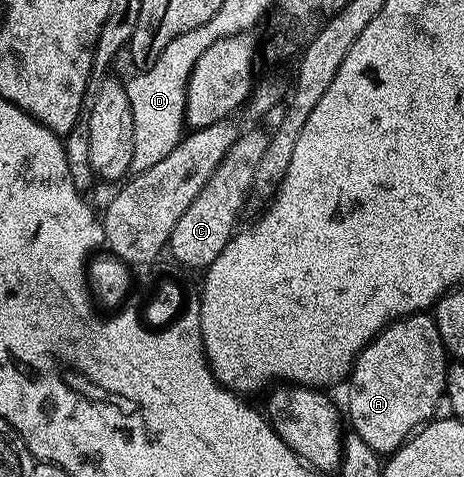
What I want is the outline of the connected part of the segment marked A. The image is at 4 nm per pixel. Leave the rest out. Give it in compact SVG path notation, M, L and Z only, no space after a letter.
M429 312L413 313L402 317L399 321L391 321L385 329L369 341L358 352L358 358L348 374L350 381L350 417L348 413L349 428L372 451L379 455L389 455L396 452L403 443L410 438L410 434L421 429L427 421L439 412L446 392L446 366L448 354L446 346L440 339L440 331L436 327L433 316Z

